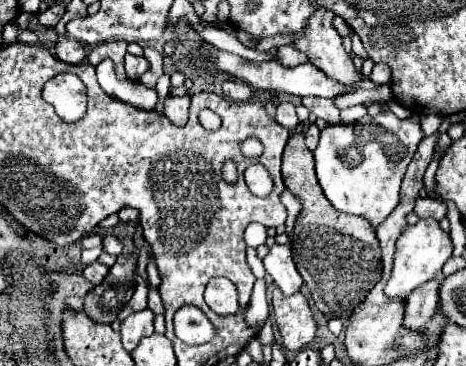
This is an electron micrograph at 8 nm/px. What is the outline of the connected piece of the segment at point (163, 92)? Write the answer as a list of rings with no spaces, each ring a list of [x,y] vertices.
[[[163,73],[161,77],[159,77],[159,81],[157,81],[157,85],[155,85],[155,89],[157,89],[157,93],[159,93],[159,103],[157,103],[157,111],[161,111],[163,113],[163,99],[169,95],[169,87],[171,87],[171,81],[169,81],[171,77],[167,75],[167,73]]]

